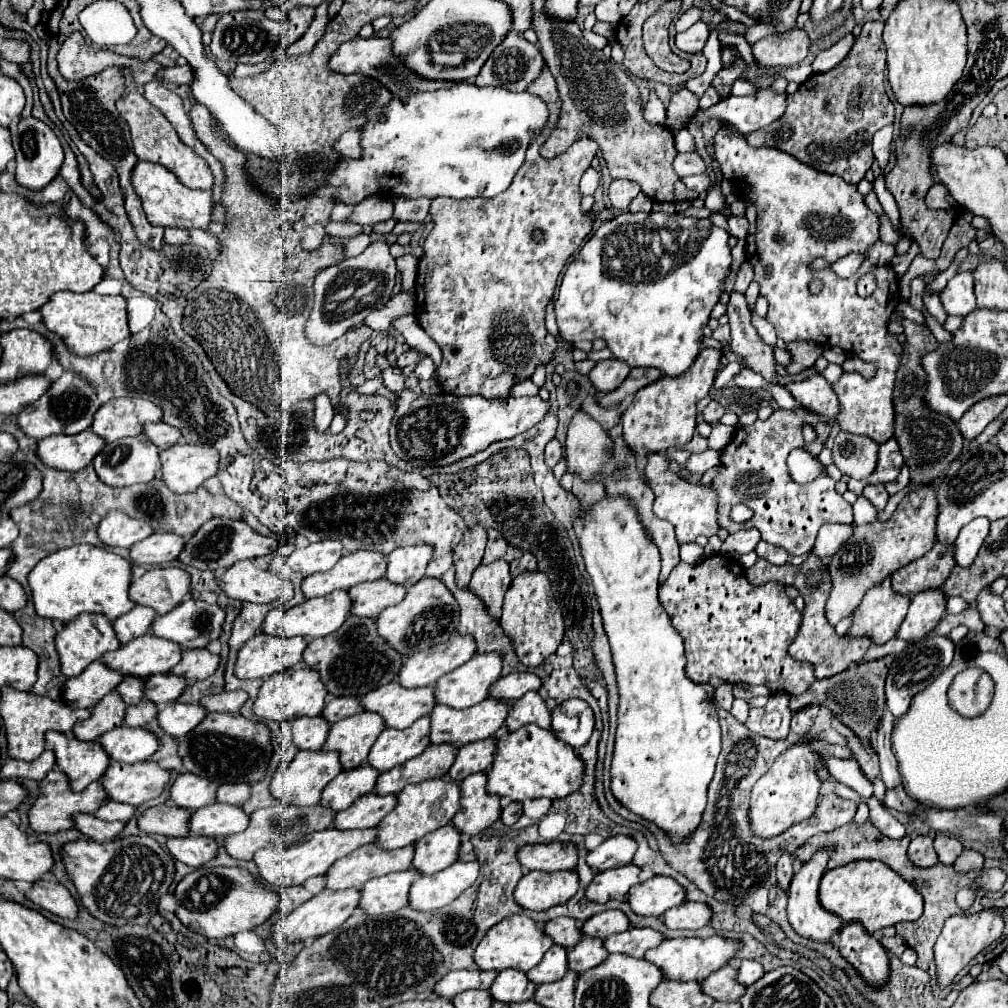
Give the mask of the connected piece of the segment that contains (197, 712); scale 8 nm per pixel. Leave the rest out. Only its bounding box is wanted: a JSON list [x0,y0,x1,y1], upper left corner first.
[158,703,206,739]

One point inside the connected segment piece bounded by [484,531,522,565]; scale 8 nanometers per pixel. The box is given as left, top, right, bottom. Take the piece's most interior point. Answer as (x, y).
(497, 548)

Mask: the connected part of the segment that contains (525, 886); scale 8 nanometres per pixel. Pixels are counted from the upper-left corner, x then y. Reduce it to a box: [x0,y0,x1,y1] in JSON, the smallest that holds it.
[514,871,578,911]

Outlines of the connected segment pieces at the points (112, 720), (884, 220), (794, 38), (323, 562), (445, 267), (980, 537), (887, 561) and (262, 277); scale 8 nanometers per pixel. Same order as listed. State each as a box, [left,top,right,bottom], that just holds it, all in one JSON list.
[[72,693,124,741],[878,213,900,245],[752,29,810,75],[286,539,344,575],[416,65,598,399],[954,517,990,567],[826,487,936,625],[182,105,372,417]]

